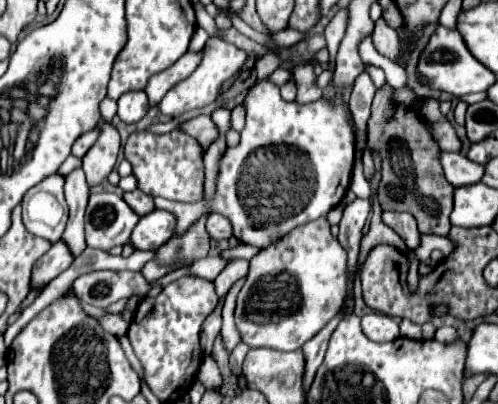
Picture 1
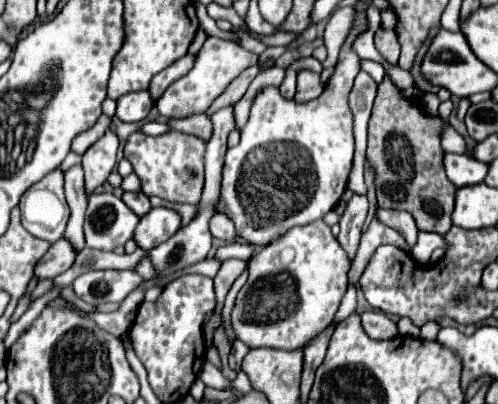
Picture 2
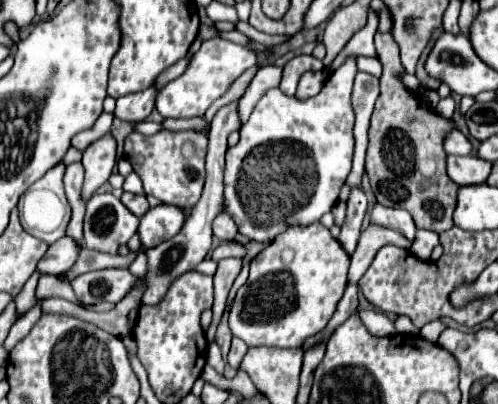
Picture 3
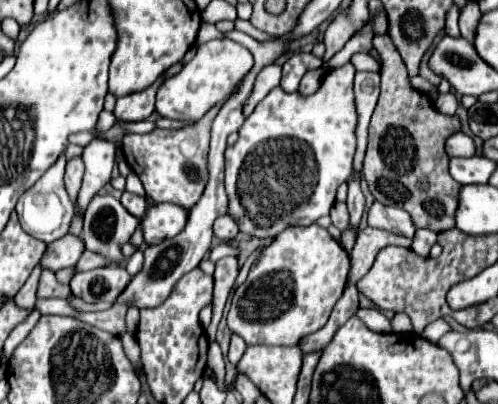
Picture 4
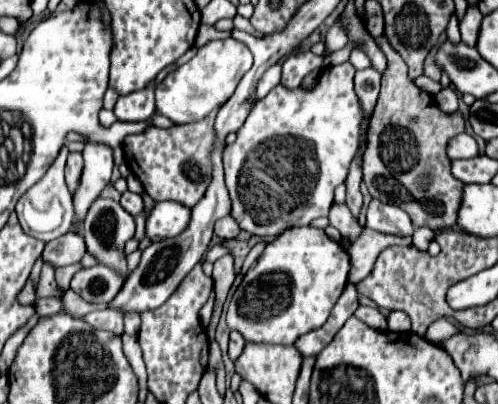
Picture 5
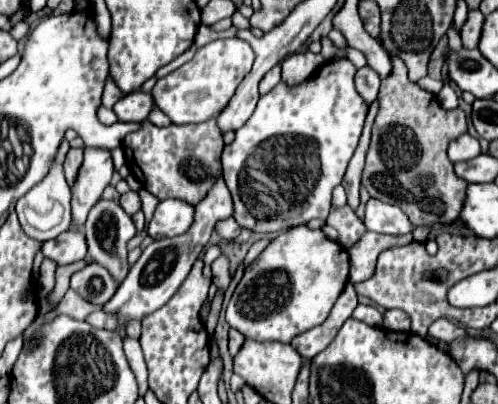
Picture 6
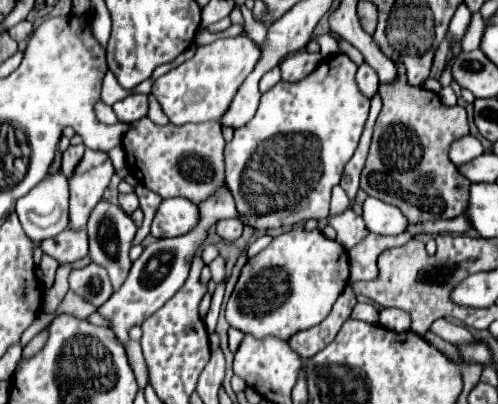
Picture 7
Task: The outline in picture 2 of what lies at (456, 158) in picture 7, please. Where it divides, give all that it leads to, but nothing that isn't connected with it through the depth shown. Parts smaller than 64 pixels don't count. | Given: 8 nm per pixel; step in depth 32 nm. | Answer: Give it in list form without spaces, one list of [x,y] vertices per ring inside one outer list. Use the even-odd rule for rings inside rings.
[[[452,126],[444,128],[442,148],[444,148],[444,152],[452,152],[452,154],[468,154],[468,144],[466,144],[464,136],[458,134]]]

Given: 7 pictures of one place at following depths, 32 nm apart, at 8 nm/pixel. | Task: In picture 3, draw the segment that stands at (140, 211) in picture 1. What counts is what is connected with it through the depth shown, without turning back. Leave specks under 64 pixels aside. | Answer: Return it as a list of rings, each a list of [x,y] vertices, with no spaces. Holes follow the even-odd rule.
[[[124,192],[124,194],[122,194],[122,204],[124,204],[134,216],[138,216],[138,218],[142,218],[142,216],[146,214],[146,210],[150,208],[146,196],[130,194],[130,192]]]

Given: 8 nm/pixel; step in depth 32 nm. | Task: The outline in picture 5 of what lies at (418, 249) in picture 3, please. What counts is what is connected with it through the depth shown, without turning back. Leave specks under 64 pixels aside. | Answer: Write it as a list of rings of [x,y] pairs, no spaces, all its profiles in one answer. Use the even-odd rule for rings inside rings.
[[[416,228],[414,234],[412,234],[412,240],[414,240],[412,244],[414,244],[416,248],[426,250],[428,244],[430,244],[430,240],[434,240],[434,232],[432,232],[430,228]]]

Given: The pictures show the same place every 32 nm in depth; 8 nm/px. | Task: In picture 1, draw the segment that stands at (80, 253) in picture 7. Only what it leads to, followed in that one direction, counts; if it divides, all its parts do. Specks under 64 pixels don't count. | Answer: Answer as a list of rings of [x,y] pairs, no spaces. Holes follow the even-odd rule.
[[[64,240],[54,242],[52,248],[32,268],[32,288],[46,286],[60,272],[64,272],[72,262],[74,262],[74,254],[70,252],[68,244]]]

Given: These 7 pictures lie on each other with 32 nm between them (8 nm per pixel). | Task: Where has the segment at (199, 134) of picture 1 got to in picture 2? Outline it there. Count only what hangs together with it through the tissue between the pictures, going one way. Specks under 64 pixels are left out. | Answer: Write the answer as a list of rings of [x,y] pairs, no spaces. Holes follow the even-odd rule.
[[[206,114],[200,116],[192,116],[192,118],[184,118],[184,120],[168,120],[166,122],[172,130],[182,130],[182,132],[192,132],[204,140],[208,140],[210,132],[212,132],[212,122]]]

